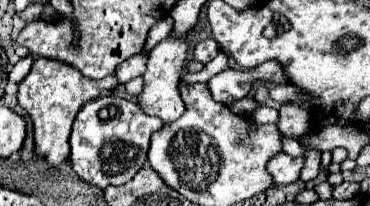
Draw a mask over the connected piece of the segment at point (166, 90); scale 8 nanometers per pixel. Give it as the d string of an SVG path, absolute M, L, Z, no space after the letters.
M169 34L165 40L161 40L149 54L149 62L147 62L147 72L143 74L143 80L145 80L145 88L139 96L139 106L141 110L145 110L147 114L151 116L161 116L163 122L173 122L177 120L185 106L183 106L183 100L179 96L179 82L181 82L181 76L183 76L183 68L185 68L185 60L187 60L187 50L189 50L189 44L191 44L191 36L185 34L181 38Z

